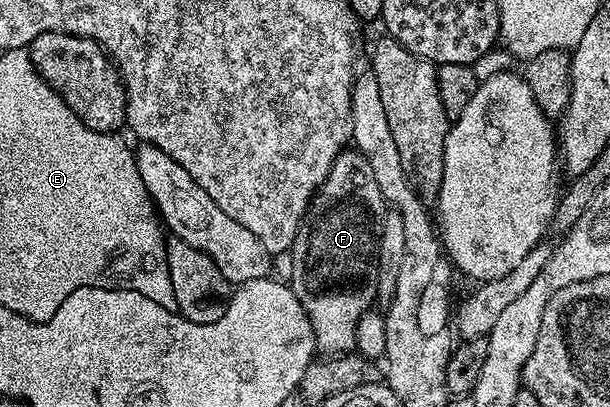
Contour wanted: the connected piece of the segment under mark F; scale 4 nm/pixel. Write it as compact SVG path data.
M345 149L340 152L340 156L334 161L326 181L318 188L308 204L308 214L304 216L304 221L296 231L296 236L290 248L292 255L292 279L290 286L292 292L298 297L302 309L306 309L306 317L312 326L312 332L316 338L317 348L324 353L348 353L356 347L356 327L360 323L368 310L376 303L376 266L378 265L378 253L376 252L376 241L382 237L382 221L386 204L382 197L382 189L378 189L378 181L374 181L374 172L370 170L370 161L362 157L355 149Z

